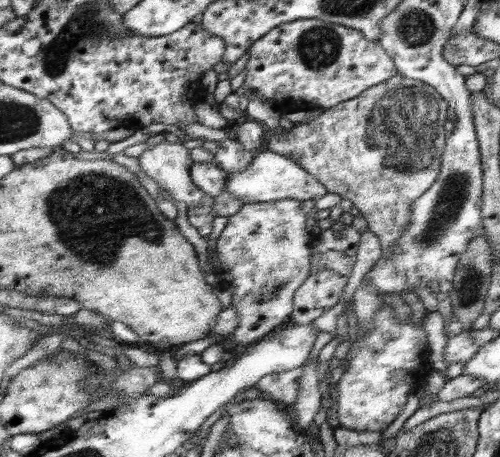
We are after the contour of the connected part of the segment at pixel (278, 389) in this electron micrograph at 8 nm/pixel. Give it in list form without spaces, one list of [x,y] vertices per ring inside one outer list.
[[[301,367],[296,370],[271,373],[271,375],[261,377],[256,388],[261,391],[261,398],[274,400],[275,403],[279,403],[279,407],[283,407],[283,410],[291,410],[299,395],[299,377],[301,375],[303,375]]]

